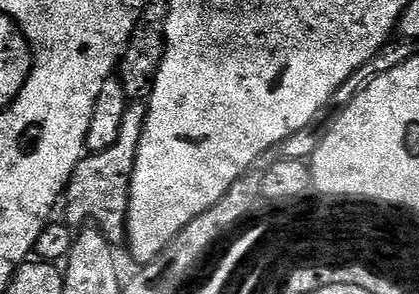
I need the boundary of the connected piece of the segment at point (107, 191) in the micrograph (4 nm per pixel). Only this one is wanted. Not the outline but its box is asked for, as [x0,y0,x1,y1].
[65,101,146,244]

